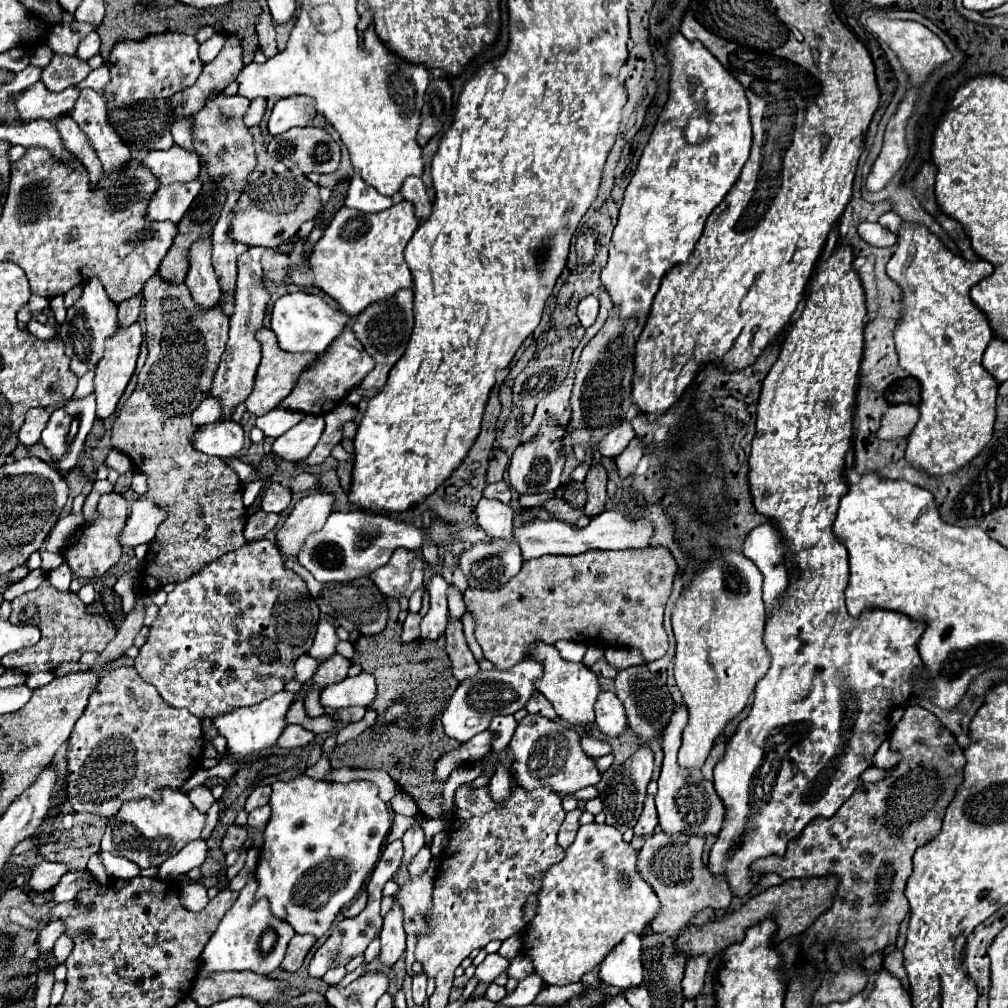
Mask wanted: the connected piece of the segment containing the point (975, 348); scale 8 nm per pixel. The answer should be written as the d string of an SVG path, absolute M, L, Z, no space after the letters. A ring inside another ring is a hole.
M904 221L898 235L900 241L886 265L886 273L902 287L904 293L904 309L894 333L894 341L900 367L918 379L922 391L922 403L918 407L920 419L908 437L906 461L932 477L954 475L990 443L994 431L998 383L982 367L982 355L988 341L994 337L994 331L988 323L986 313L982 313L970 299L970 287L988 277L994 267L986 261L966 261L952 255L940 243L940 239L922 225L912 225Z

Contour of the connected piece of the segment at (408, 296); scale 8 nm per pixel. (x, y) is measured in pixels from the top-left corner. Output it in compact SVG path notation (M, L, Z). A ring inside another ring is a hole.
M402 289L400 293L394 295L394 299L390 301L382 301L382 303L374 303L368 309L364 309L356 321L354 321L354 333L358 337L358 341L364 345L366 353L370 353L370 357L376 361L376 367L364 377L364 381L354 387L348 395L348 403L358 405L358 401L364 397L366 391L370 389L384 389L386 381L388 381L388 373L392 369L392 365L402 357L406 343L410 339L412 333L412 325L414 325L414 317L412 317L412 289Z

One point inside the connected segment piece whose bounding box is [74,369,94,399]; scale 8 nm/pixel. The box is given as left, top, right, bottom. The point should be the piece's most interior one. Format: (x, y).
(85, 386)

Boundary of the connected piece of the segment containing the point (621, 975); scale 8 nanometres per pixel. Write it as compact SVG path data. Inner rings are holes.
M628 933L602 961L600 983L624 989L642 983L642 945L640 937Z

